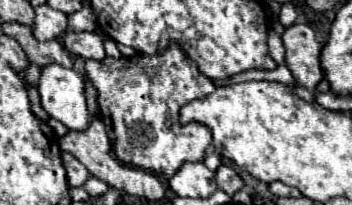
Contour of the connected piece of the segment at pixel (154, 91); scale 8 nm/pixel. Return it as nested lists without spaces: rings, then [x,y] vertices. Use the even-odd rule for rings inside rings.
[[[170,43],[158,55],[104,57],[102,61],[86,59],[86,75],[98,89],[100,115],[114,155],[122,163],[168,179],[182,163],[204,159],[204,151],[212,143],[212,131],[202,123],[182,125],[178,111],[192,99],[214,93],[216,85],[198,71],[198,65],[182,51],[180,43]]]

